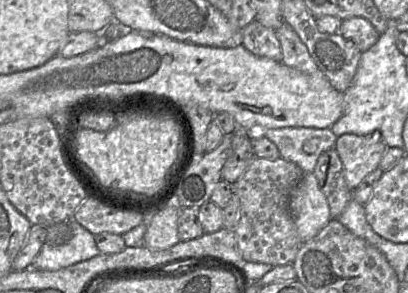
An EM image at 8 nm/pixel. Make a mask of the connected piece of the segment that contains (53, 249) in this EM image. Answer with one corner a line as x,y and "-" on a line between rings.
72,216
67,219
70,238
63,244
44,243
32,267
39,270
57,271
100,254
94,235
82,227

